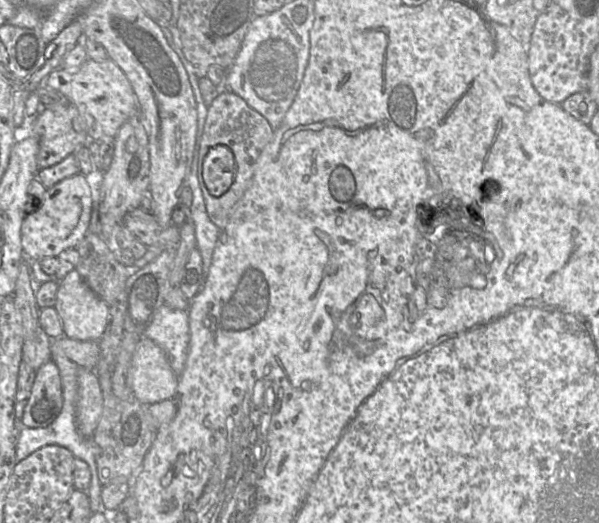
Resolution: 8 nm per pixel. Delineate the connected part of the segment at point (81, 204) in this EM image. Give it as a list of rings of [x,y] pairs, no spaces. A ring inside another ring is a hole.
[[[82,173],[65,178],[47,188],[43,205],[25,216],[21,242],[25,256],[40,261],[58,257],[66,249],[77,248],[89,232],[92,213],[91,188]]]

